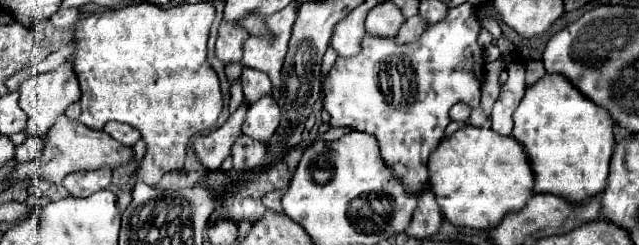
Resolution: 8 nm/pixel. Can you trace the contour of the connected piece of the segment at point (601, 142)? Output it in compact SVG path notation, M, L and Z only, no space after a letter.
M545 73L535 85L529 85L513 121L513 137L525 147L535 171L535 191L553 191L579 203L583 197L593 197L607 187L615 121L609 111L581 95L569 79Z

